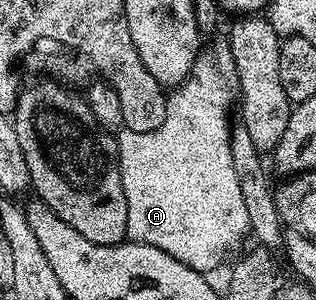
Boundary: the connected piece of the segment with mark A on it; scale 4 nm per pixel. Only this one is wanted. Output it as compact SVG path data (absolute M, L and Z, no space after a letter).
M205 55L198 56L193 63L193 69L189 76L176 86L172 95L168 98L165 107L165 118L163 123L155 131L136 133L130 129L122 128L116 134L117 138L117 163L121 170L121 182L123 183L123 195L127 199L127 237L130 242L138 245L150 245L157 247L167 255L179 259L179 263L190 265L197 272L211 273L221 263L221 256L229 253L241 241L241 236L249 233L249 220L247 219L247 207L243 207L243 195L237 189L235 179L235 167L231 163L231 143L229 134L231 132L231 120L229 121L229 85L221 74L221 69Z

